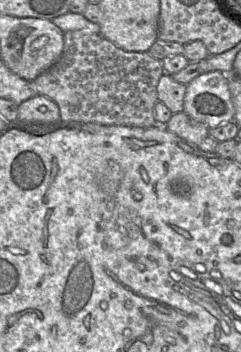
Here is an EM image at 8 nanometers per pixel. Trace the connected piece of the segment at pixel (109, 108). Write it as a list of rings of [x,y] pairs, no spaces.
[[[74,30],[64,33],[64,48],[60,59],[31,83],[38,94],[54,101],[60,112],[60,122],[100,123],[130,127],[153,127],[157,124],[154,106],[158,102],[157,85],[165,73],[162,60],[148,52],[128,52],[89,30]]]

